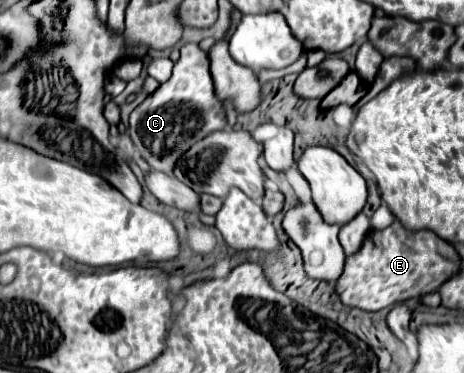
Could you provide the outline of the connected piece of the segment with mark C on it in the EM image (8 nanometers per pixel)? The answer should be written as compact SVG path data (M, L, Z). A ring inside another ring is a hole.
M186 42L180 48L180 58L174 64L170 80L160 84L154 94L134 108L130 114L130 138L150 168L170 174L176 160L198 140L210 132L222 130L226 122L224 108L214 94L214 84L208 72L208 54L196 42ZM188 104L188 122L186 122Z

